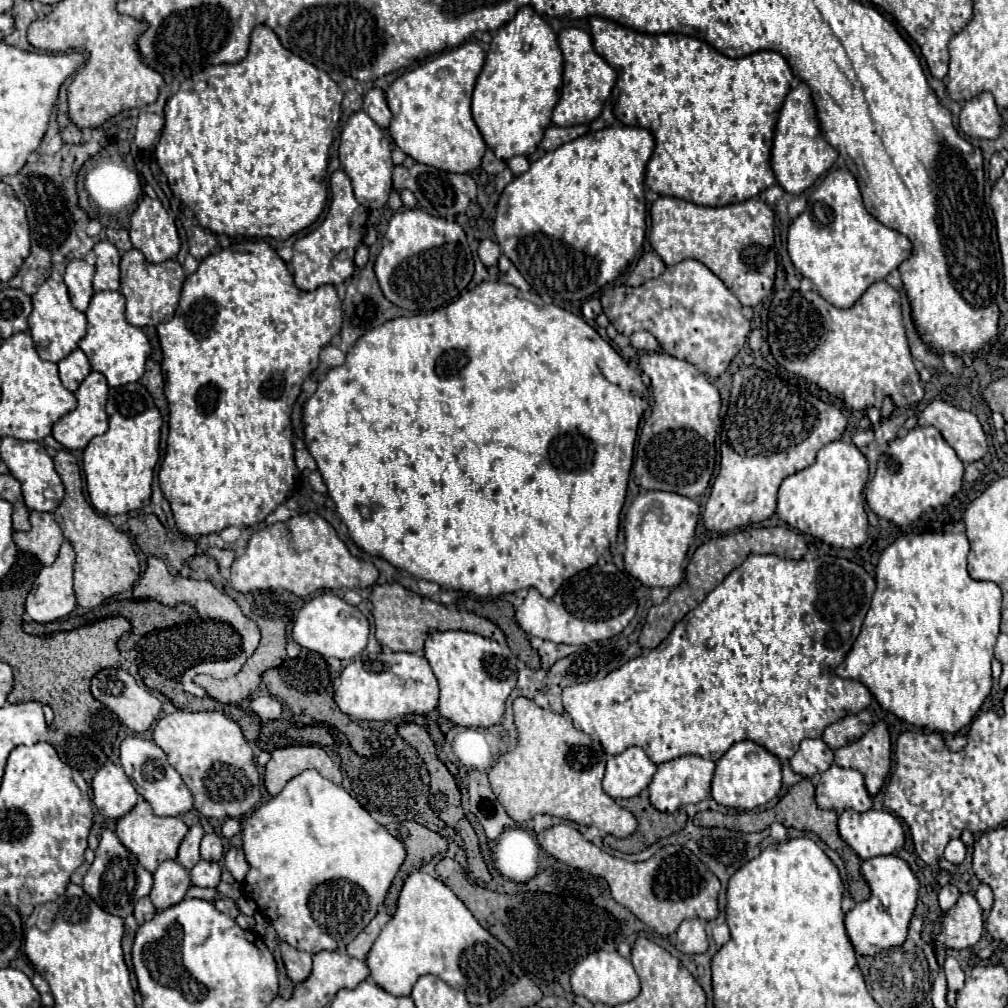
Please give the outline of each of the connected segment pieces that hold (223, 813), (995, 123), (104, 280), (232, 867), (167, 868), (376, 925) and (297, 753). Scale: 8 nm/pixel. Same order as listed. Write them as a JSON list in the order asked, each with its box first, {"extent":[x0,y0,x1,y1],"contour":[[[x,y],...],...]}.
[{"extent":[154,710,260,818],"contour":[[[178,710],[158,720],[154,742],[166,752],[168,762],[178,770],[194,796],[194,808],[206,818],[242,818],[260,802],[260,776],[254,764],[254,752],[248,746],[240,726],[222,712],[184,712]]]},{"extent":[960,92,1002,138],"contour":[[[990,92],[970,98],[960,110],[960,128],[972,138],[998,138],[1002,118]]]},{"extent":[94,242,120,290],"contour":[[[98,242],[94,246],[98,256],[96,274],[94,274],[94,290],[118,290],[120,288],[120,252],[110,242]]]},{"extent":[224,846,250,882],"contour":[[[232,846],[232,848],[226,852],[224,860],[226,860],[228,872],[230,872],[238,882],[242,882],[242,880],[246,878],[248,870],[250,870],[250,866],[248,866],[248,862],[246,862],[246,858],[244,858],[242,848],[240,848],[240,846]]]},{"extent":[150,860,192,910],"contour":[[[166,860],[154,872],[154,886],[150,892],[150,900],[156,906],[156,910],[166,910],[182,902],[190,886],[192,886],[190,872],[184,870],[180,862]]]},{"extent":[348,910,390,960],"contour":[[[380,910],[380,912],[376,914],[376,918],[348,944],[348,954],[354,956],[354,958],[360,958],[360,960],[366,960],[366,956],[368,956],[368,952],[370,952],[374,940],[378,938],[380,930],[382,930],[388,922],[390,922],[390,916],[388,916],[384,910]]]},{"extent":[264,746,342,796],"contour":[[[290,746],[272,750],[272,758],[266,764],[264,784],[270,796],[276,796],[290,778],[304,770],[316,770],[334,784],[342,784],[342,772],[332,758],[320,746]]]}]

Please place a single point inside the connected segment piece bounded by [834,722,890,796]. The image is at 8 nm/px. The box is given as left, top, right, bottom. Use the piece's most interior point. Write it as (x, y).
(871, 755)

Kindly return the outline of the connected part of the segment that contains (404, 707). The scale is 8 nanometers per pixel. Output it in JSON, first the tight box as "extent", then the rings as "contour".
{"extent":[334,648,438,722],"contour":[[[382,648],[378,654],[354,658],[344,668],[334,702],[352,720],[384,722],[404,714],[430,714],[438,706],[438,680],[424,656]]]}

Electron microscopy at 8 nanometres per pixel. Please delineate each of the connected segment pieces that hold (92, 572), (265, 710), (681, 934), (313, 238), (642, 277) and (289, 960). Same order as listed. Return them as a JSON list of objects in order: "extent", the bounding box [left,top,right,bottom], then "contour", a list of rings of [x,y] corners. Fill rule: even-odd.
[{"extent":[54,450,140,608],"contour":[[[60,450],[54,456],[54,464],[66,488],[66,496],[62,504],[56,508],[54,518],[62,528],[62,534],[74,546],[76,552],[76,566],[74,566],[76,602],[84,608],[96,608],[106,598],[122,594],[134,586],[134,582],[140,578],[140,562],[128,534],[118,530],[106,516],[98,514],[84,500],[82,478],[80,478],[80,468],[76,464],[76,458],[68,450]]]},{"extent":[250,696,282,720],"contour":[[[256,696],[250,700],[250,706],[262,720],[276,720],[282,714],[282,704],[274,696]]]},{"extent":[676,918,708,954],"contour":[[[692,918],[684,920],[676,932],[676,948],[684,954],[700,954],[708,950],[708,936],[704,930],[704,920]]]},{"extent":[292,170,368,290],"contour":[[[336,170],[330,176],[330,190],[332,190],[332,202],[322,226],[318,226],[314,232],[294,242],[292,270],[294,270],[294,282],[300,290],[316,290],[318,286],[324,284],[338,286],[356,272],[354,252],[362,244],[368,210],[354,198],[350,178],[346,176],[344,170]]]},{"extent":[626,252,666,287],"contour":[[[646,252],[636,267],[629,273],[626,284],[632,287],[638,287],[652,278],[658,278],[664,272],[666,264],[656,252]]]},{"extent":[280,942,312,984],"contour":[[[286,942],[280,944],[280,952],[282,952],[282,960],[284,960],[290,980],[294,984],[304,982],[312,972],[312,956],[308,952],[300,952],[292,946],[288,946]]]}]

